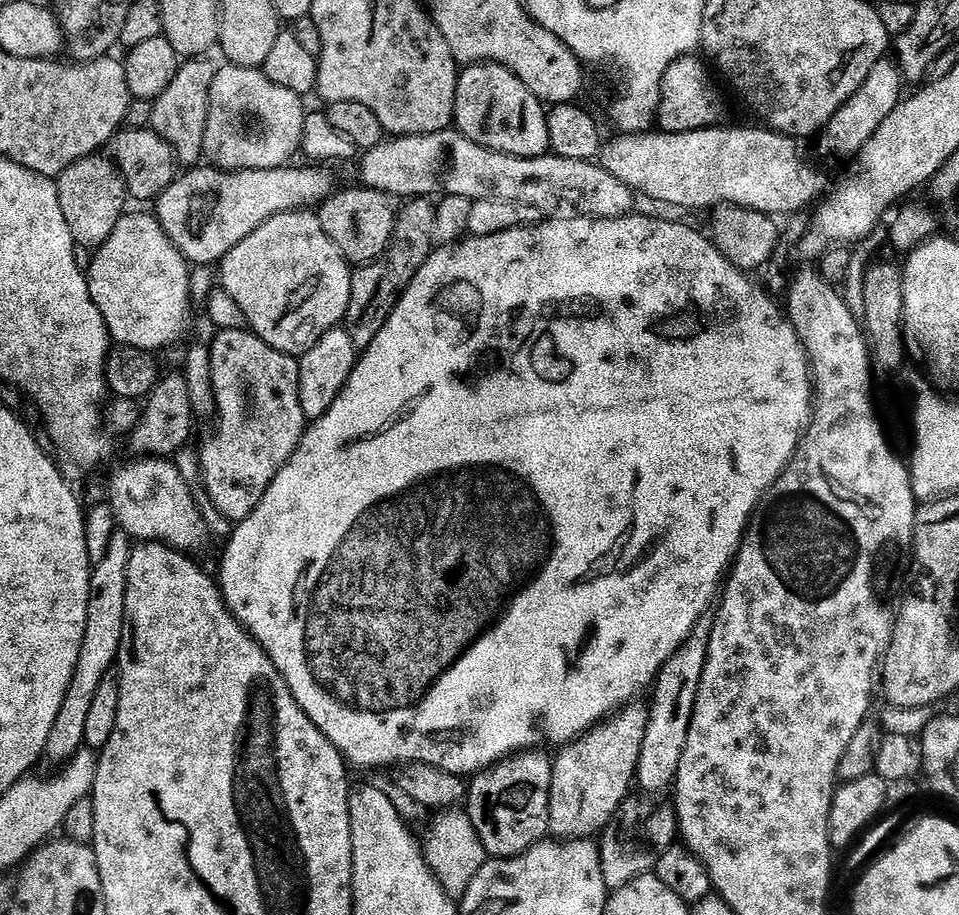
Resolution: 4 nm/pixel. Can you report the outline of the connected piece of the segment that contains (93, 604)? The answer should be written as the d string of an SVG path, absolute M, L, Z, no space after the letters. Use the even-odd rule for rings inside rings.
M116 530L108 540L108 549L104 557L99 557L92 578L92 593L88 603L88 621L84 645L80 651L80 661L76 673L68 687L68 697L64 699L64 712L54 726L52 737L48 739L48 748L63 758L71 758L80 751L84 740L84 727L88 720L84 716L68 716L70 712L88 712L92 708L92 699L100 692L100 683L108 671L113 671L121 648L126 644L126 609L128 607L128 562L134 551L133 541L127 532Z

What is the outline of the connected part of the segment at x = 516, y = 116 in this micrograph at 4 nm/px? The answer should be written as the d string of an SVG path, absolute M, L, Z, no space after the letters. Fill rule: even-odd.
M494 61L476 62L467 65L459 73L456 81L455 110L453 112L453 123L457 131L465 133L475 144L488 148L492 151L506 153L506 148L512 144L512 128L518 130L520 117L524 120L548 120L547 109L535 94L517 78L511 70L504 72L500 68L494 68Z

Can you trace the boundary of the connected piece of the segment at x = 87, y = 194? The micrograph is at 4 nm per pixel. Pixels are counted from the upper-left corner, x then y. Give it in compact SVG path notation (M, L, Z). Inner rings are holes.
M93 154L74 162L57 177L59 201L69 219L82 218L84 236L93 248L98 248L108 240L117 228L118 222L129 215L136 206L128 184L119 169L104 154Z

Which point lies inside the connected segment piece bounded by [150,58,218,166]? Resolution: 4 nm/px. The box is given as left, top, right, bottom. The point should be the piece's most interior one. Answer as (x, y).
(181, 113)

